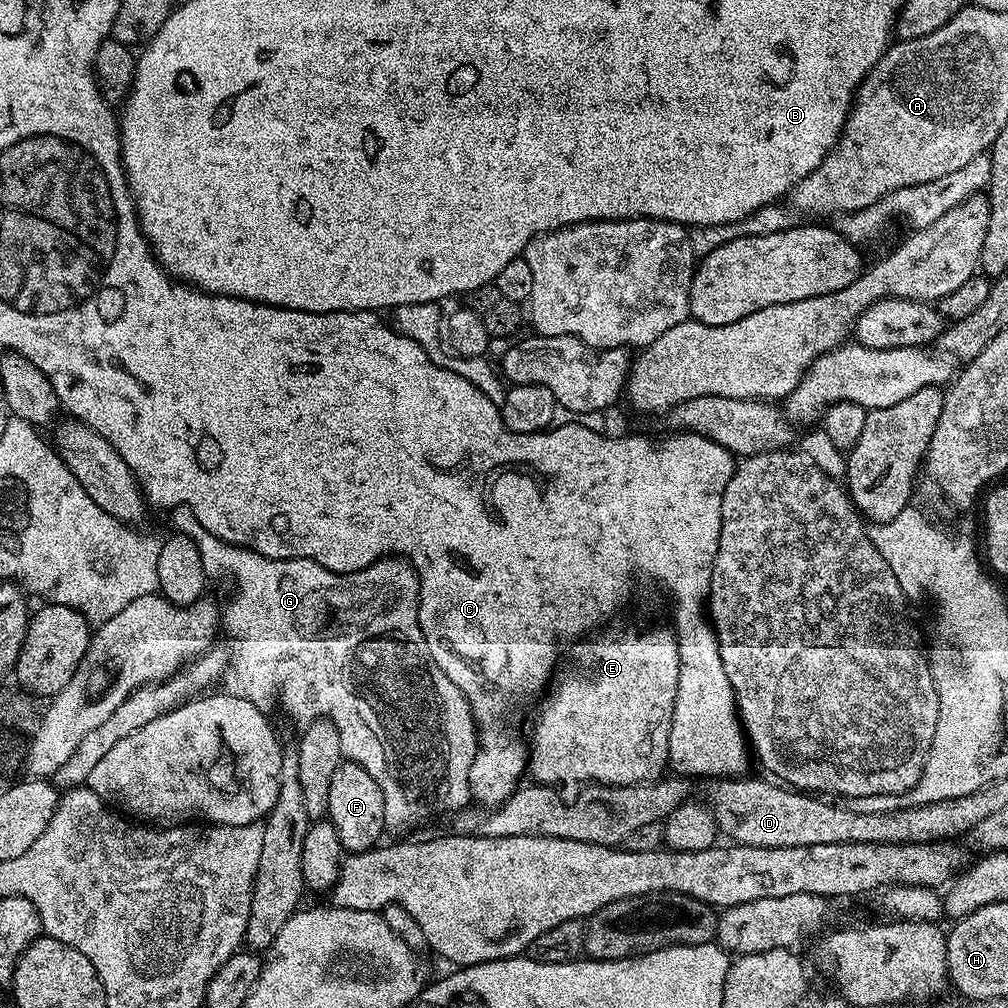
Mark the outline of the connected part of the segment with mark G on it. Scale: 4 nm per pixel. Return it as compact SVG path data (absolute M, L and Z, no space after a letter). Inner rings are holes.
M220 542L215 546L217 547L217 570L225 572L236 583L236 589L233 590L228 605L223 605L222 624L225 629L228 627L228 632L232 635L230 672L231 675L236 675L236 684L240 687L237 689L243 696L252 704L265 710L271 709L272 696L276 696L281 710L297 726L303 726L321 718L332 720L334 726L338 726L338 734L344 751L343 759L354 764L361 764L366 774L370 774L374 782L378 782L382 790L382 798L386 802L384 822L389 829L408 828L411 824L416 824L419 820L434 815L435 812L451 814L459 808L469 807L468 783L470 782L470 766L474 762L478 747L478 725L462 690L458 690L458 686L454 686L454 682L450 682L450 678L442 674L438 662L430 658L430 650L424 641L422 612L418 607L420 577L417 576L416 569L408 563L407 559L381 558L357 572L331 572L318 566L318 562L306 558L275 560L252 552L249 548L236 548L233 544Z

